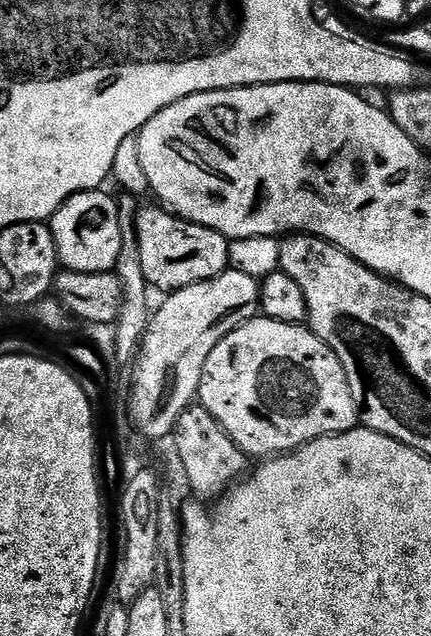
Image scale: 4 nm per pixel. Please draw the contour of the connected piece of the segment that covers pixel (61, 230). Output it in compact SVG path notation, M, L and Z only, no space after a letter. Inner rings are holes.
M104 189L84 190L63 203L51 219L51 229L57 245L57 257L66 270L75 272L107 272L116 267L121 251L119 202L105 194Z

